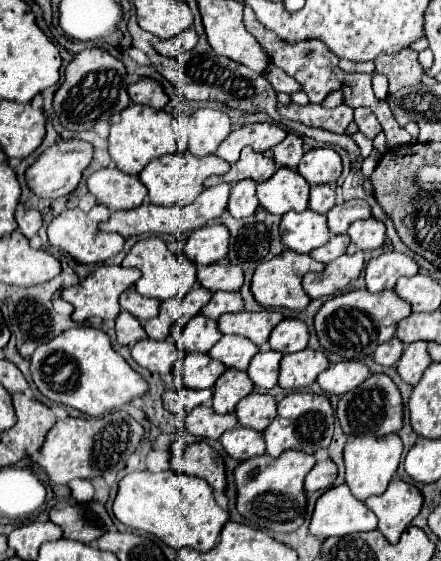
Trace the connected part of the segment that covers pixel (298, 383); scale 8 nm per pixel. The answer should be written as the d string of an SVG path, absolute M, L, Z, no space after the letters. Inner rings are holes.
M305 348L297 354L285 354L281 360L279 386L283 390L299 390L311 386L317 376L329 368L329 360L323 352Z

